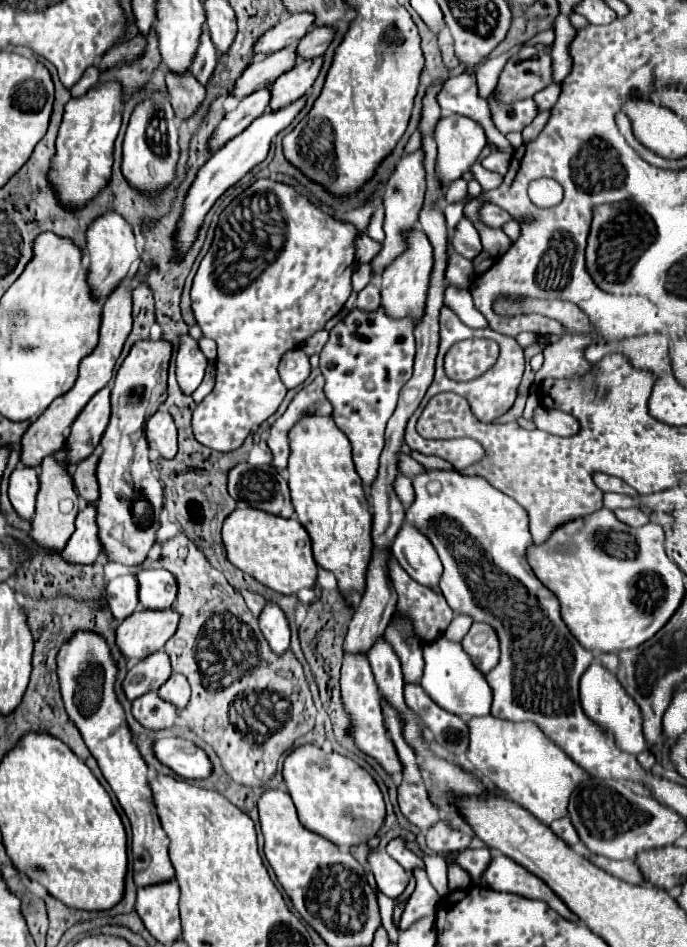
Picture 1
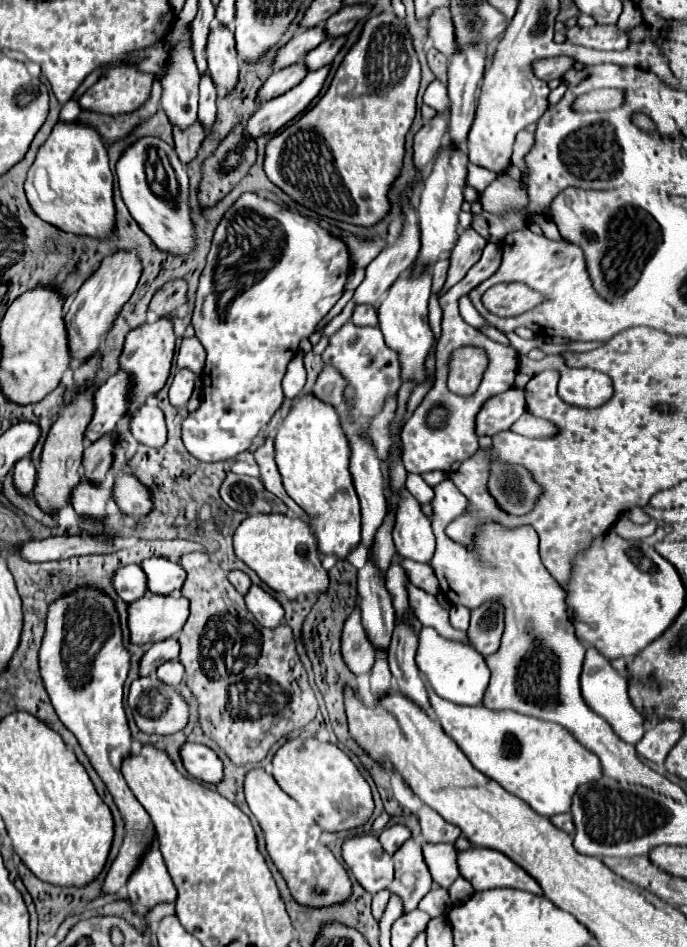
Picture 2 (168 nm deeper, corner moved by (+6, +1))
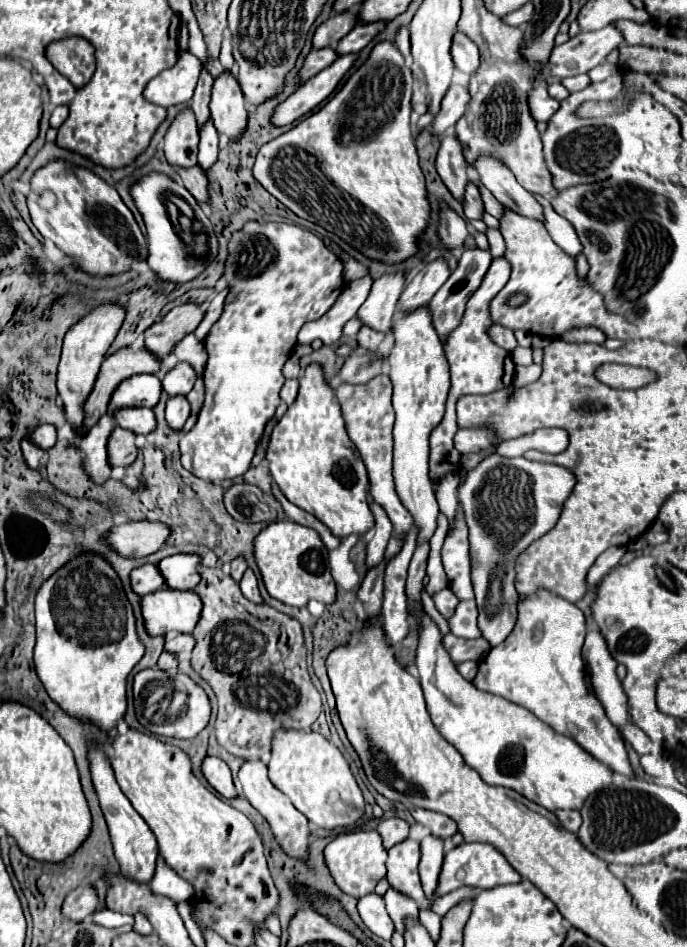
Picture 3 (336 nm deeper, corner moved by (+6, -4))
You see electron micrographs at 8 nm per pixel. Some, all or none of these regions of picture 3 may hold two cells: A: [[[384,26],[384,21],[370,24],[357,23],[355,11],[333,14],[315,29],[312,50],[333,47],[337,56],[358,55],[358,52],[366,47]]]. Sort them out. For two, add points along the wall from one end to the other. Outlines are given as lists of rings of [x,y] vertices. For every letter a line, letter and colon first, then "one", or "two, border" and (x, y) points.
A: two, border (356, 22), (344, 35), (332, 46)

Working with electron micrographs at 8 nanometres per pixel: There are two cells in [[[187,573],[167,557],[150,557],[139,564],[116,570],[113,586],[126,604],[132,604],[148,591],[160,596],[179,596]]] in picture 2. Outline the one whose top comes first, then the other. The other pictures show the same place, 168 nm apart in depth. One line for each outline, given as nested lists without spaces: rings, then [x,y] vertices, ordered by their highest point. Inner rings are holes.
[[[150,557],[139,566],[147,577],[148,591],[160,596],[179,596],[186,582],[187,573],[178,562],[167,557]]]
[[[129,564],[116,570],[113,586],[126,604],[132,604],[148,592],[147,577],[139,564]]]

